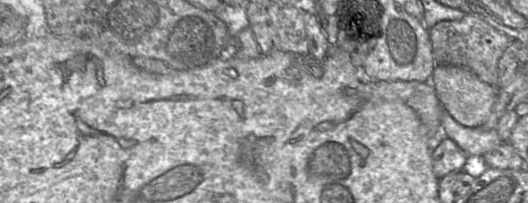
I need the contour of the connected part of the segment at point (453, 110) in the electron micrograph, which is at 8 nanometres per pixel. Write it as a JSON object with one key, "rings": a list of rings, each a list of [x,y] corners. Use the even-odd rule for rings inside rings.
{"rings":[[[435,65],[430,81],[442,108],[460,125],[468,128],[483,126],[489,119],[498,96],[498,88],[481,81],[467,68]]]}

